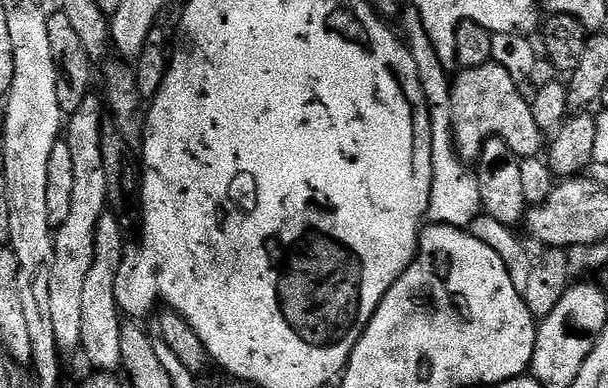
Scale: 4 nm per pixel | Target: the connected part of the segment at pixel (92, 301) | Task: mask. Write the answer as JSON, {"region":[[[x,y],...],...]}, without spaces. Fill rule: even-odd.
{"region":[[[104,214],[95,228],[94,257],[88,278],[84,281],[84,291],[80,305],[80,352],[86,355],[91,369],[99,372],[114,372],[121,369],[120,330],[124,323],[116,302],[116,278],[124,255],[122,244],[123,221],[113,214]]]}

